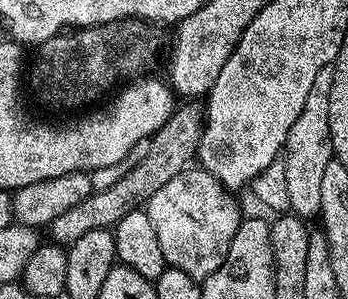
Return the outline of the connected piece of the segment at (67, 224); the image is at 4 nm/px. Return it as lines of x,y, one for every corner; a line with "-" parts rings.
198,103
183,105
186,106
175,108
168,123
164,123
164,127
160,127
160,131
156,131
150,138
148,155
130,166
130,170
123,178
112,183
107,190
91,193
88,199
84,199
84,203
80,203
76,207
68,207
68,211
64,211
64,215
56,215
56,219
52,219
52,223
48,227
51,242
69,247
76,239
80,239
80,235
84,235
84,231
110,229
120,219
124,219
124,215
128,215
128,211
145,206
150,197
156,195
156,191
160,191
160,187
164,187
164,183
168,183
168,179
180,175
183,169
195,160
198,144
202,138
204,109

